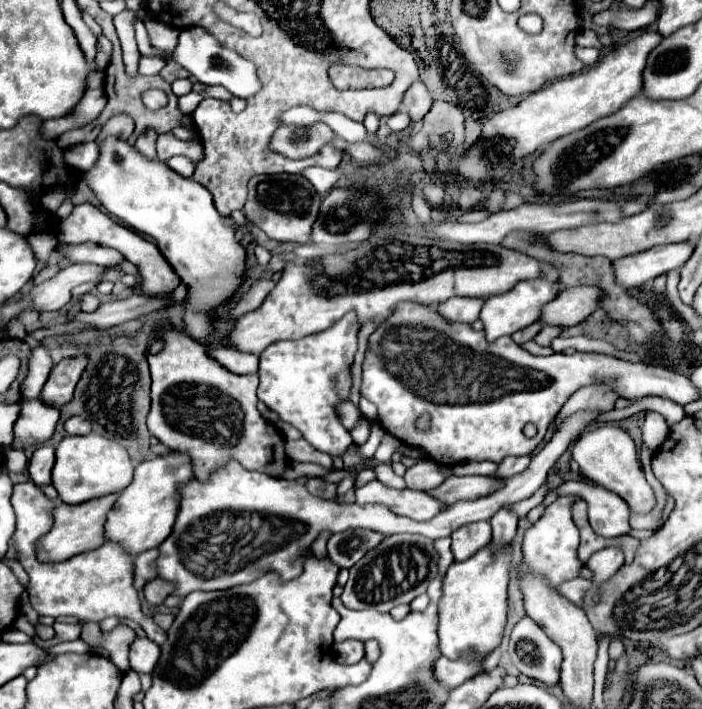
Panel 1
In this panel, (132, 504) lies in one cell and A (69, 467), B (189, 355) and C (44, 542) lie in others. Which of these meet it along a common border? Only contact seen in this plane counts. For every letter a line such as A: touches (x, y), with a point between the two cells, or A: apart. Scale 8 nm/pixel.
A: touches (130, 480)
B: touches (185, 456)
C: touches (105, 518)

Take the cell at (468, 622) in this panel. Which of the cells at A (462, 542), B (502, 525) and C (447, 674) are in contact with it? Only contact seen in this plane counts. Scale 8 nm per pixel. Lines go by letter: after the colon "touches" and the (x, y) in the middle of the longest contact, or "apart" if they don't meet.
A: touches (471, 555)
B: touches (498, 550)
C: touches (461, 658)

